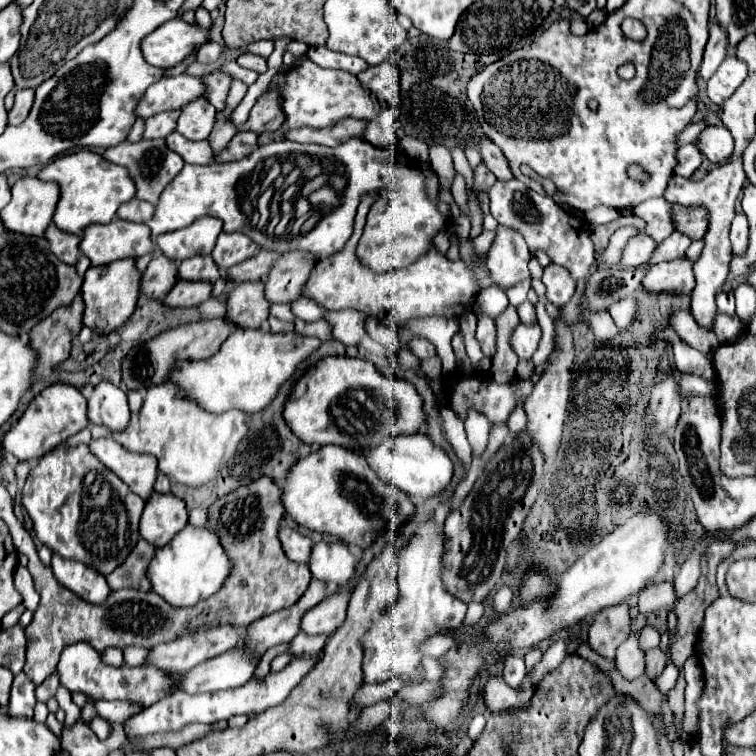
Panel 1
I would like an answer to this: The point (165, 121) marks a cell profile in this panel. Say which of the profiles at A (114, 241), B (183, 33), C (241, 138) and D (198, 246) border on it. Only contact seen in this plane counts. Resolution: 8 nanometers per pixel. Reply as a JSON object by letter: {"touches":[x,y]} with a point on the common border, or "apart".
{"A":"apart","B":"apart","C":"apart","D":"apart"}

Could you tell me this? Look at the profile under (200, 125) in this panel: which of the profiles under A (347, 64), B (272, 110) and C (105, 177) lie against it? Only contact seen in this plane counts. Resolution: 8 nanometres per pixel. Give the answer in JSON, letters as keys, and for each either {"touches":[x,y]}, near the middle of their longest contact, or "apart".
{"A":"apart","B":"apart","C":"apart"}

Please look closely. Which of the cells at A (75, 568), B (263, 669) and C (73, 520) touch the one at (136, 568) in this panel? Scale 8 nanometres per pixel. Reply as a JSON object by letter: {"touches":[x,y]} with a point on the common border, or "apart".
{"A":{"touches":[108,584]},"B":"apart","C":{"touches":[125,559]}}

